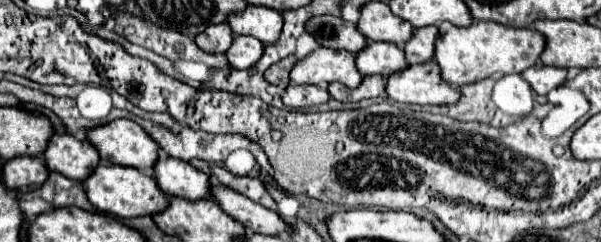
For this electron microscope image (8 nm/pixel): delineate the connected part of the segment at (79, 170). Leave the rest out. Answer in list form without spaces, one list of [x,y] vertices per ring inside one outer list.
[[[54,134],[44,150],[44,162],[50,172],[58,172],[72,180],[84,180],[100,158],[94,146],[70,134]]]

